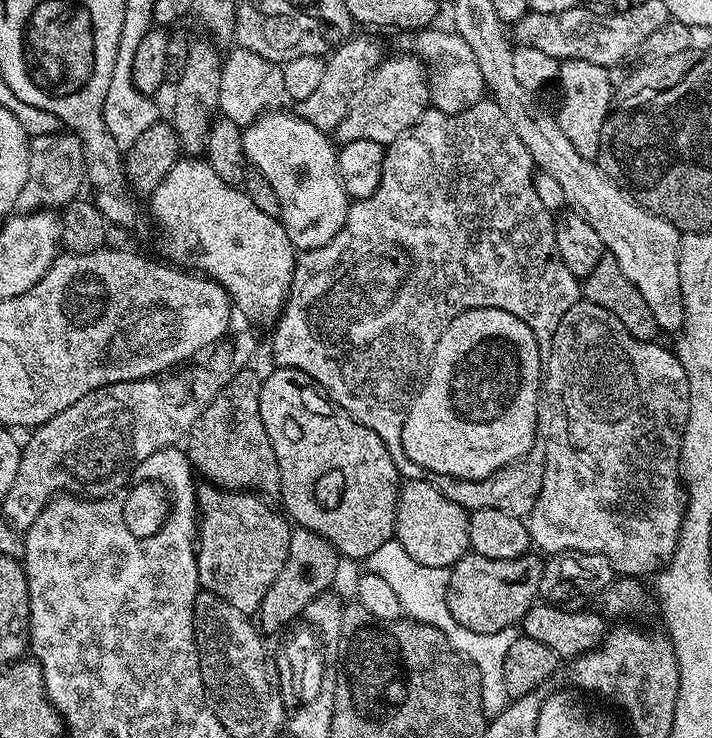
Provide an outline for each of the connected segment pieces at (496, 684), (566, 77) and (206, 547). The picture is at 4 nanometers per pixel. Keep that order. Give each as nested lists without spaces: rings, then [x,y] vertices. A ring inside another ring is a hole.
[[[395,538],[382,542],[382,546],[378,546],[378,550],[374,550],[374,554],[368,556],[367,571],[378,574],[394,589],[398,602],[402,602],[402,613],[407,619],[417,620],[442,630],[442,634],[446,634],[449,642],[455,644],[467,660],[472,660],[474,666],[478,666],[478,674],[482,678],[484,715],[488,718],[497,716],[510,703],[510,698],[506,694],[506,682],[502,678],[502,666],[506,658],[506,650],[510,650],[510,646],[521,636],[521,629],[514,627],[498,630],[494,634],[478,634],[462,626],[454,618],[454,614],[450,614],[450,606],[446,602],[449,569],[422,566],[422,562],[404,562],[404,565],[400,565],[399,560],[402,560],[403,556],[402,546]]]
[[[561,60],[558,85],[560,84],[560,109],[555,109],[554,115],[562,134],[582,154],[584,160],[596,160],[596,155],[600,149],[600,139],[602,138],[602,126],[606,122],[609,110],[612,109],[612,94],[614,91],[614,80],[610,77],[609,69],[598,66],[594,62],[582,62],[581,60]]]
[[[211,482],[198,492],[196,561],[201,589],[230,602],[234,610],[249,618],[259,613],[266,590],[274,586],[274,578],[286,566],[293,530],[293,525],[264,500],[255,492],[229,490]]]

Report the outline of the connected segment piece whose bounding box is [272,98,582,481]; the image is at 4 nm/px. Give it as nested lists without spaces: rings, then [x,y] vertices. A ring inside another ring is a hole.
[[[490,98],[480,100],[474,106],[462,110],[458,114],[446,114],[439,112],[437,108],[429,107],[427,112],[410,126],[398,138],[384,149],[384,161],[382,162],[382,182],[378,182],[378,190],[370,194],[370,198],[349,203],[346,222],[338,234],[326,246],[309,248],[296,261],[294,278],[288,291],[288,300],[284,303],[284,309],[280,311],[275,321],[276,329],[272,332],[272,356],[275,363],[281,368],[293,368],[310,374],[310,378],[319,384],[332,400],[344,412],[348,412],[362,426],[374,430],[382,442],[390,450],[394,458],[394,466],[400,471],[405,481],[421,479],[422,469],[414,462],[408,460],[402,446],[402,426],[406,422],[408,407],[416,393],[420,391],[420,385],[424,383],[424,377],[428,366],[432,362],[432,352],[438,346],[438,338],[450,326],[458,314],[462,314],[471,308],[497,308],[514,314],[514,318],[522,318],[526,326],[534,334],[534,338],[547,346],[554,338],[554,330],[558,330],[558,322],[562,322],[562,314],[570,310],[582,296],[581,281],[570,270],[566,270],[566,262],[558,254],[558,246],[554,238],[556,221],[554,212],[547,209],[538,198],[535,189],[534,165],[530,158],[530,150],[526,150],[522,138],[510,126],[510,118],[502,114],[502,106],[498,106]]]

